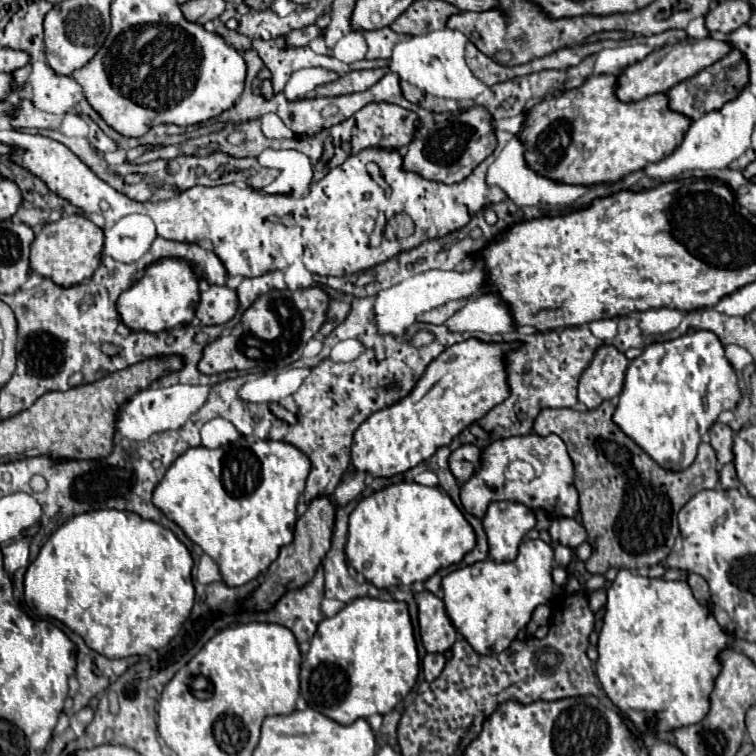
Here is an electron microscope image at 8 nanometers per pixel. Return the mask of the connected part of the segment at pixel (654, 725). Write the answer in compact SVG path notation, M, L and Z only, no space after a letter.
M622 568L608 590L604 626L598 638L596 676L610 702L622 708L638 730L670 738L670 730L700 722L706 716L710 708L708 696L720 670L718 652L728 648L730 642L732 636L728 636L710 610L692 596L686 582L648 578Z

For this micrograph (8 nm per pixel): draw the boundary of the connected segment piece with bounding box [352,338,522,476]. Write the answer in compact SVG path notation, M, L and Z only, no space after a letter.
M468 338L464 342L448 346L438 358L434 358L426 366L422 378L416 382L406 398L370 414L360 424L352 444L352 468L360 472L370 472L374 476L394 476L428 460L440 446L448 446L454 436L458 436L464 428L480 420L488 410L492 410L510 396L504 358L508 352L518 350L520 346L522 342L482 342L478 338Z

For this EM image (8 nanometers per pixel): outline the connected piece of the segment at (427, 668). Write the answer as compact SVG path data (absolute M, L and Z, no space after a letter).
M426 654L422 660L422 670L424 670L426 680L432 682L442 672L444 664L446 664L446 658L442 654Z

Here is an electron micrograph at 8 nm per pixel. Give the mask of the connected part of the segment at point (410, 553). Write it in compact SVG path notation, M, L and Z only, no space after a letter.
M416 482L390 484L362 498L350 514L346 560L376 588L424 582L440 568L458 564L476 544L464 514L448 494Z

